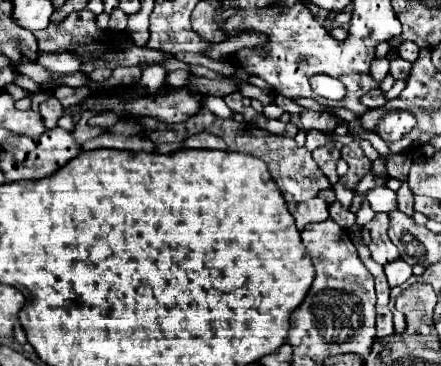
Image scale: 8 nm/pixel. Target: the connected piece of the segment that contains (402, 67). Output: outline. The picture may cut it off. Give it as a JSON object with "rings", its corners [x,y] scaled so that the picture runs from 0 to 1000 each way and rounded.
{"rings":[[[900,158],[887,169],[887,191],[882,202],[896,213],[896,219],[923,219],[927,213],[927,191],[932,191],[932,169],[914,164],[914,158]]]}

